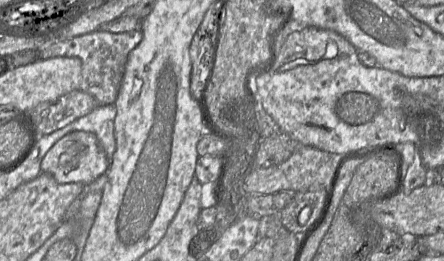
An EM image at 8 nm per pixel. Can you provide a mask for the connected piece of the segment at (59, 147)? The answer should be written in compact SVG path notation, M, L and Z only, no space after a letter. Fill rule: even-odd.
M72 131L59 139L41 161L41 171L51 175L59 183L88 185L109 168L109 159L94 133Z

